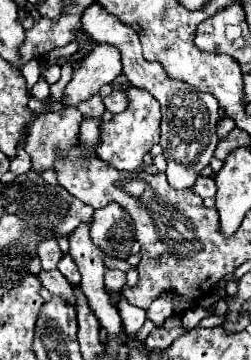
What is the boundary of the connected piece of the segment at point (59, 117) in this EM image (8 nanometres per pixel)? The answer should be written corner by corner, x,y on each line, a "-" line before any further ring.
65,107
63,111
51,111
39,115
29,127
25,151
31,155
33,171
41,173
51,169
51,149
55,145
71,145
79,135
83,115
77,107

